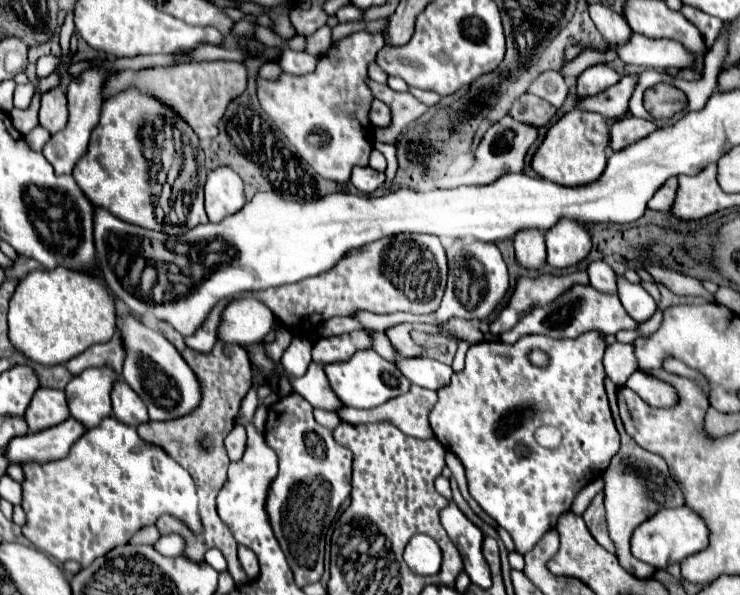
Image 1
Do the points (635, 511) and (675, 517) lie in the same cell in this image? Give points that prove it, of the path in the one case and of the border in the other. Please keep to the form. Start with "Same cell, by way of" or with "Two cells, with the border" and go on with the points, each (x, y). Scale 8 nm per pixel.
Two cells, with the border (656, 569), (646, 562), (634, 559), (630, 551), (630, 541), (633, 532), (644, 521), (657, 514), (659, 510), (685, 505)

